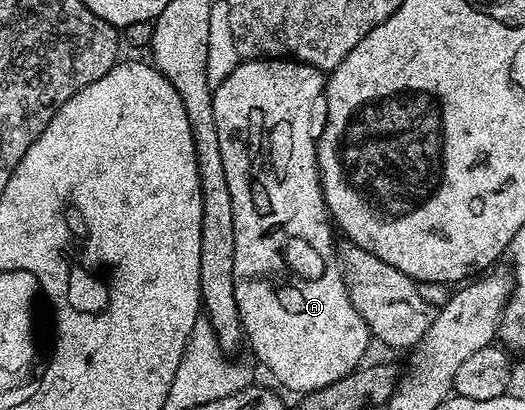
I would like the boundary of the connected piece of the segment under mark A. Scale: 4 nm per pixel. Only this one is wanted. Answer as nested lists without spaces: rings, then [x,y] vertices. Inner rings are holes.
[[[263,58],[260,60],[242,60],[236,66],[236,70],[232,70],[232,74],[228,74],[228,78],[224,78],[224,82],[220,82],[220,86],[213,89],[214,94],[214,113],[216,114],[216,134],[220,134],[220,158],[224,158],[224,174],[228,177],[228,191],[232,194],[232,222],[236,222],[236,259],[232,269],[232,282],[236,286],[236,306],[240,310],[240,322],[242,323],[242,331],[244,333],[245,343],[250,344],[250,348],[254,351],[254,356],[287,388],[290,392],[298,392],[297,394],[305,394],[307,392],[315,392],[324,386],[332,386],[332,382],[340,382],[340,378],[347,376],[349,372],[354,371],[367,359],[366,351],[372,345],[372,337],[370,335],[370,327],[366,325],[364,318],[360,316],[356,310],[356,306],[352,306],[352,302],[346,294],[346,278],[342,275],[342,266],[338,258],[338,249],[336,247],[336,239],[334,240],[334,232],[336,236],[336,228],[330,218],[330,210],[326,205],[326,199],[322,193],[322,179],[318,173],[318,141],[316,139],[316,124],[310,121],[310,111],[314,108],[314,103],[321,101],[324,96],[327,77],[321,68],[314,68],[310,64],[301,63],[293,58]]]

